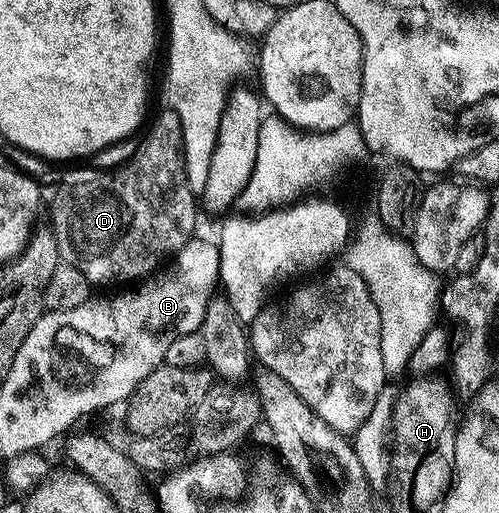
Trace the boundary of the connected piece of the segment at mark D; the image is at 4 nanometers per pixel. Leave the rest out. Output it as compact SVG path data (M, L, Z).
M160 111L151 121L150 128L149 123L145 128L146 136L139 141L138 148L119 167L111 171L74 171L59 185L54 195L52 226L61 262L76 265L91 285L145 280L153 276L168 257L177 255L188 240L195 238L194 226L198 223L200 207L196 202L195 188L186 176L182 126L174 111Z

